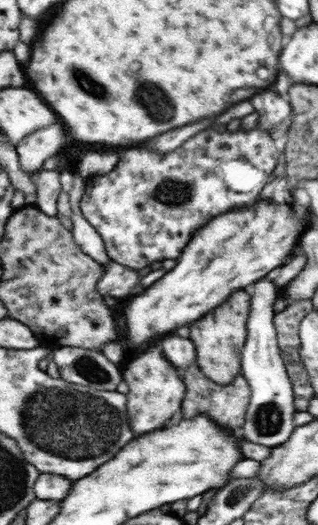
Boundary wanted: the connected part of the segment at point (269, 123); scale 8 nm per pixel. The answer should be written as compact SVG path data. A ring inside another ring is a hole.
M273 87L265 90L265 94L257 94L257 97L251 98L249 103L253 106L254 112L258 116L257 128L263 131L275 130L290 112L290 104L287 104Z

